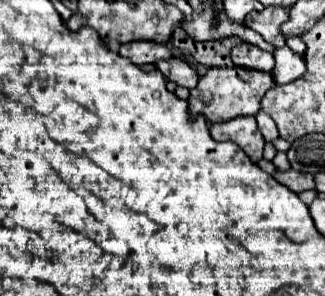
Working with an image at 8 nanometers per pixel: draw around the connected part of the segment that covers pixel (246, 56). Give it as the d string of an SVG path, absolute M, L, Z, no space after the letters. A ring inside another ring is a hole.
M241 42L239 46L235 46L231 50L231 58L233 58L233 64L239 68L251 68L251 70L261 70L261 72L271 72L275 64L273 54L263 52L257 46L247 44L247 42Z

